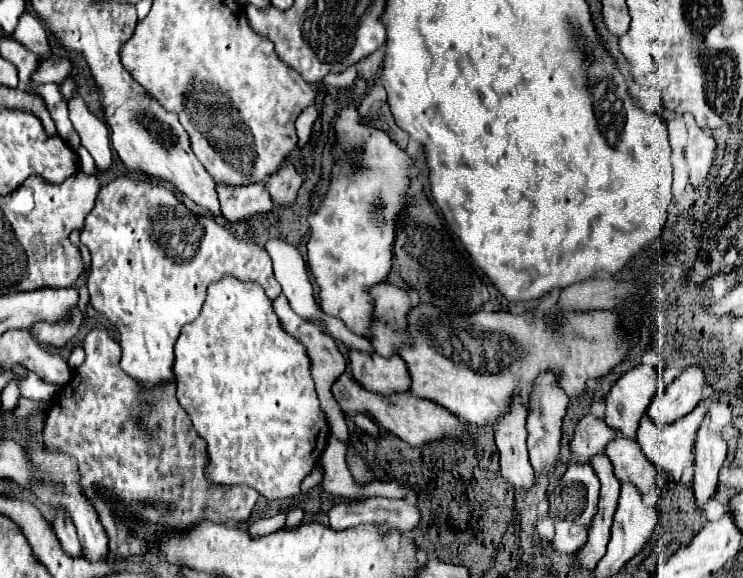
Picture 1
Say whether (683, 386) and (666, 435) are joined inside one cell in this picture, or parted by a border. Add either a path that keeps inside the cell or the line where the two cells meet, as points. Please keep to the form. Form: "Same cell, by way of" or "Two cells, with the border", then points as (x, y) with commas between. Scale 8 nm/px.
Two cells, with the border (646, 414), (657, 426), (672, 424), (675, 420), (681, 419), (685, 414), (692, 412), (695, 406), (703, 400)

